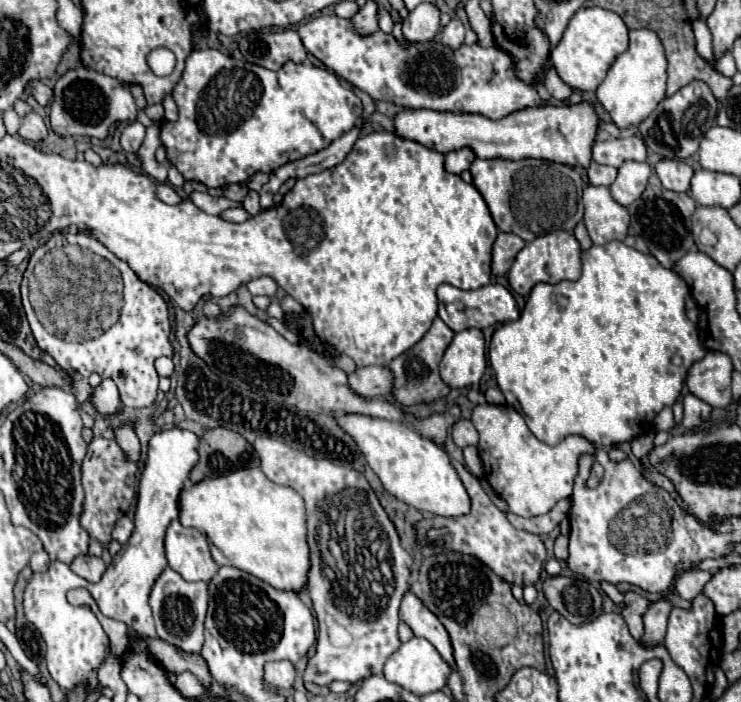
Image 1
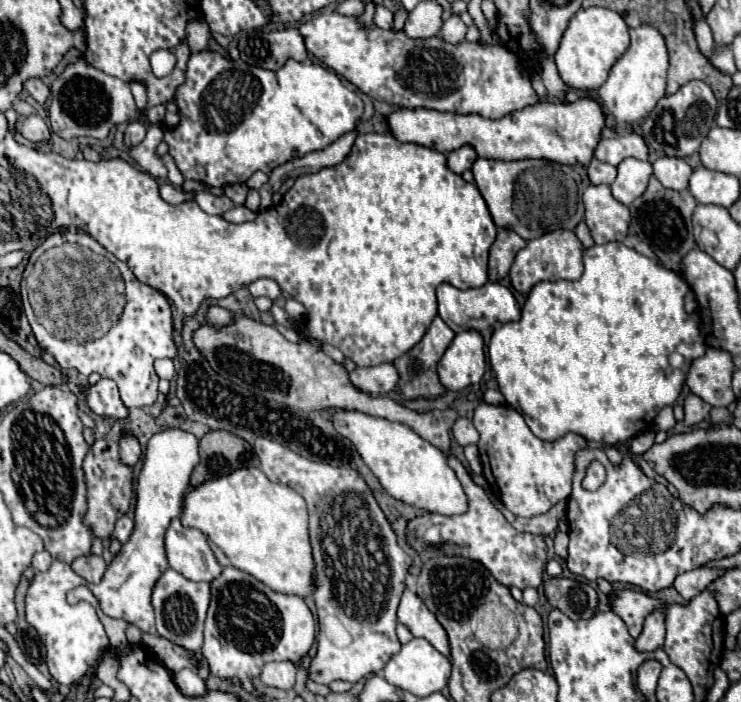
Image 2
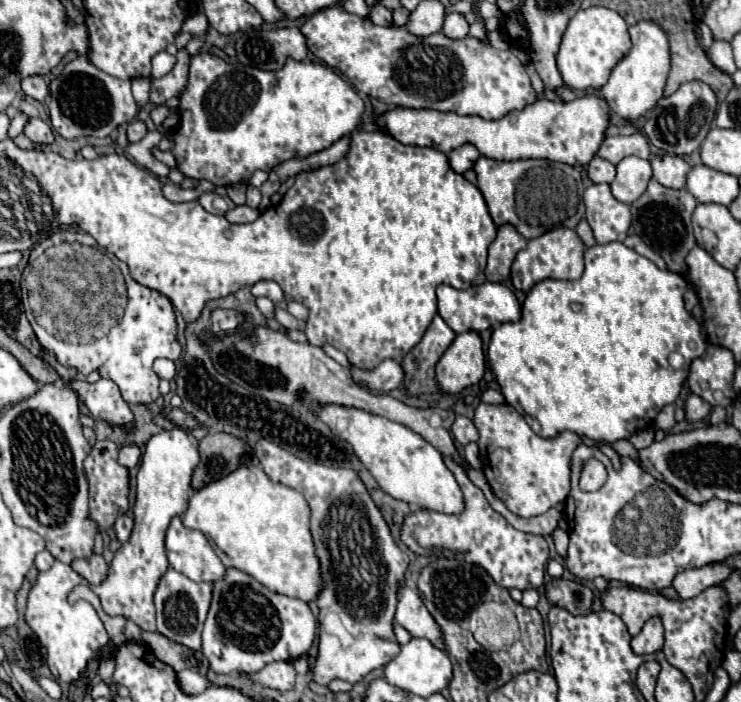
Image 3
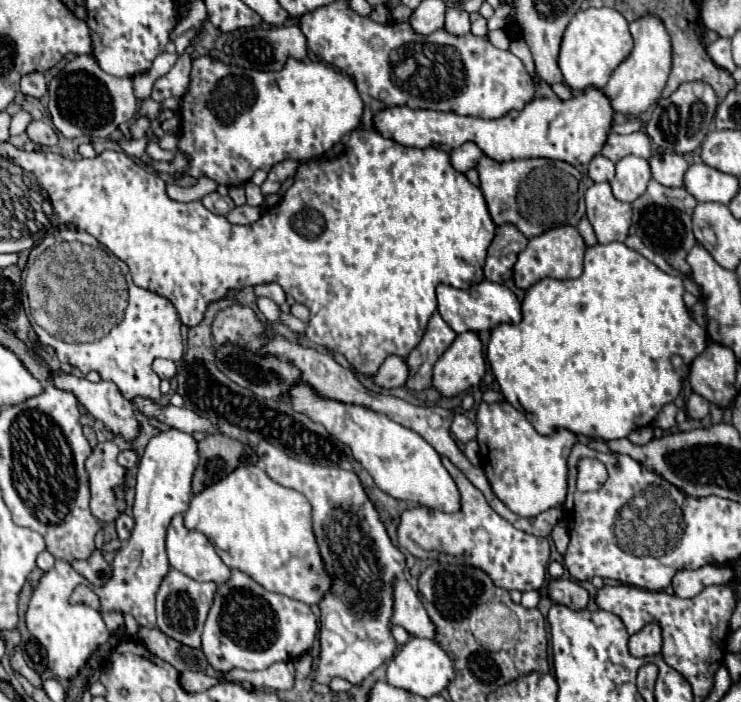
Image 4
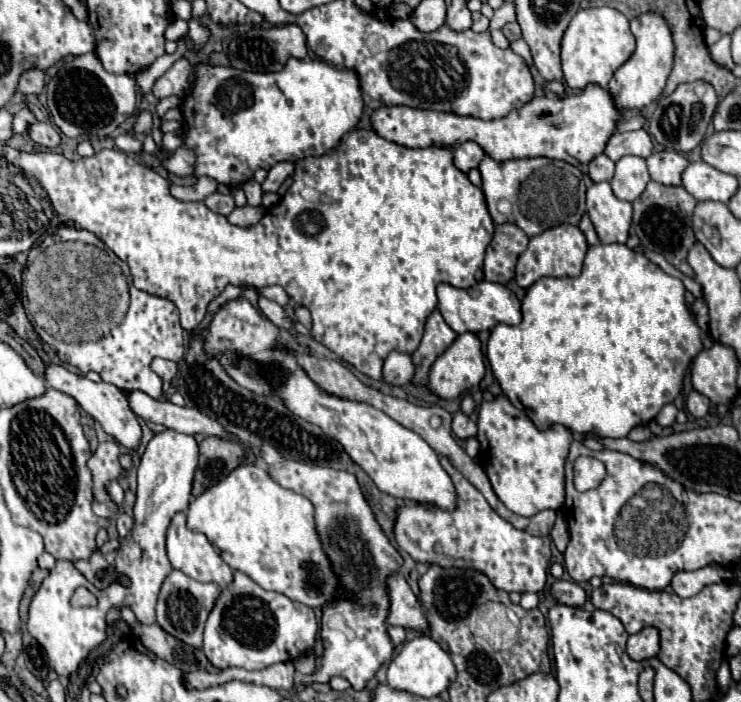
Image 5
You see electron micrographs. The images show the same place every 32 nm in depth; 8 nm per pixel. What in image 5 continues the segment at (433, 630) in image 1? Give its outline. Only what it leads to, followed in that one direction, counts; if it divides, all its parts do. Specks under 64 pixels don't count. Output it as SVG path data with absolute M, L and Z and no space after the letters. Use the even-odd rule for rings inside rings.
M400 574L388 576L388 598L390 598L388 624L422 630L424 636L430 636L430 628L422 604L412 594L408 582Z

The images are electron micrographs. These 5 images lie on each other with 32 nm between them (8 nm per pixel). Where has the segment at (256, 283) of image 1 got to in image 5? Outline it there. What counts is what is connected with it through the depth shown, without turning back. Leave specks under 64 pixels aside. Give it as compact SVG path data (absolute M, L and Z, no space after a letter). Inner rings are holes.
M280 286L260 288L260 294L266 296L266 298L270 298L270 300L274 300L274 302L278 302L280 306L286 306L286 304L288 304L288 294L286 294L284 288L280 288Z

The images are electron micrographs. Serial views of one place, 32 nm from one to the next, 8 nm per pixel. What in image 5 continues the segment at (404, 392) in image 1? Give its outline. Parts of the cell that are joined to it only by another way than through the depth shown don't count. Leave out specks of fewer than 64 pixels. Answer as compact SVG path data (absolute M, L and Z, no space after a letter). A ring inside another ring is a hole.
M434 310L426 320L424 338L418 346L418 350L412 354L416 364L416 380L414 384L426 384L428 370L432 362L456 340L456 332L444 322L438 310Z

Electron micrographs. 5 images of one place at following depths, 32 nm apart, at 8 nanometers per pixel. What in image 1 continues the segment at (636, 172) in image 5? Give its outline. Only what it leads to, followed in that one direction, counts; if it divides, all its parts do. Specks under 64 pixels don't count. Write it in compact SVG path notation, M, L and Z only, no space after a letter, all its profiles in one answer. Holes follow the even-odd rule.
M626 160L618 168L618 178L610 186L612 198L622 206L630 206L644 192L650 174L652 174L652 168L646 162Z

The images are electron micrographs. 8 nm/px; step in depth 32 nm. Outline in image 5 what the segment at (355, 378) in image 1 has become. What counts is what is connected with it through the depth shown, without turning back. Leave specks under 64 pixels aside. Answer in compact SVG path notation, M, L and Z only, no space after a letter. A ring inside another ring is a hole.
M390 352L384 360L384 382L394 386L404 386L414 378L414 364L412 354L402 352Z

